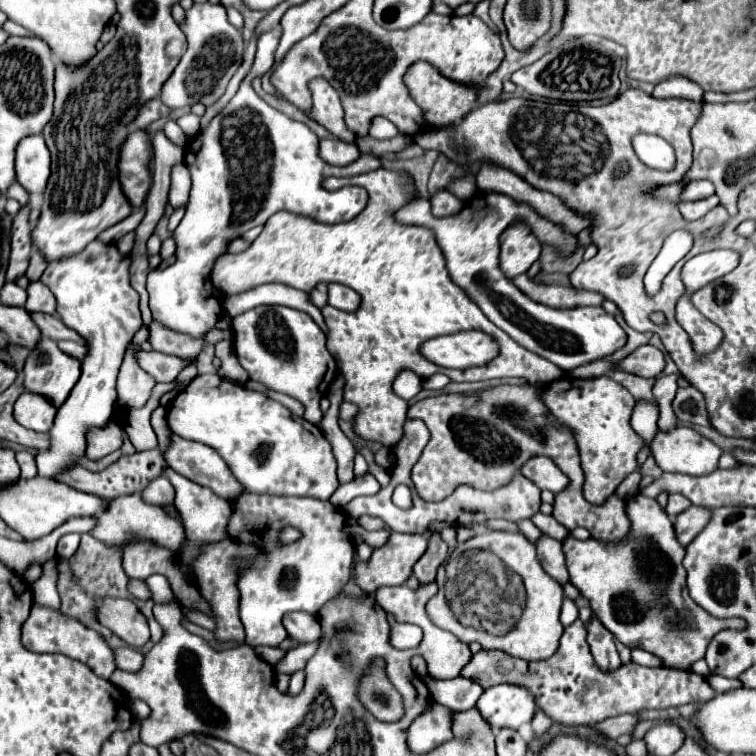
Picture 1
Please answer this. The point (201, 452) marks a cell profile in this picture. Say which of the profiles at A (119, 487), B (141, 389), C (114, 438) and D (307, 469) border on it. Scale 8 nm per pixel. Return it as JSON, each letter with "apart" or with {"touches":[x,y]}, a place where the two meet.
{"A":{"touches":[163,458]},"B":"apart","C":"apart","D":{"touches":[215,452]}}

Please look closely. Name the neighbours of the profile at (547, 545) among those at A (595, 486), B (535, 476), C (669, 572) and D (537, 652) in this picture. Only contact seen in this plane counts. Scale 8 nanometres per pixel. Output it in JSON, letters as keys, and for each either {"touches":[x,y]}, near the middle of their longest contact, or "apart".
{"A":"apart","B":"apart","C":{"touches":[565,561]},"D":{"touches":[543,568]}}

